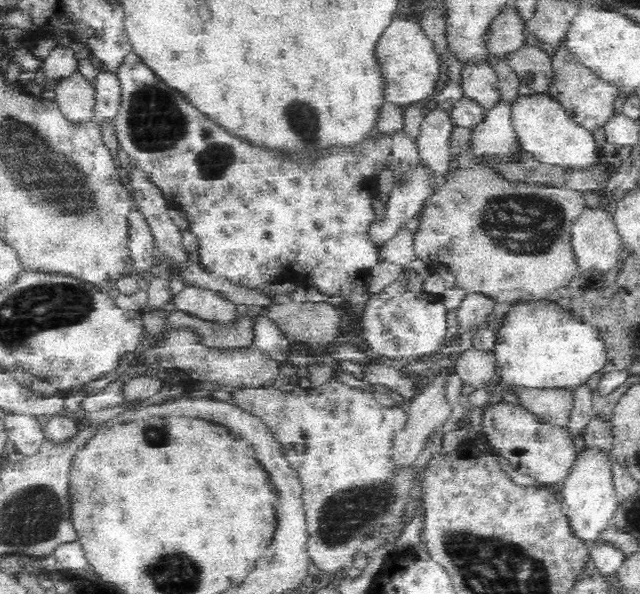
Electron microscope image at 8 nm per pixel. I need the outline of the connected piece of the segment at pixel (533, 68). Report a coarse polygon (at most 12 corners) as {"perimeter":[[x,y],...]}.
{"perimeter":[[523,46],[505,60],[520,84],[546,93],[555,83],[551,57]]}

